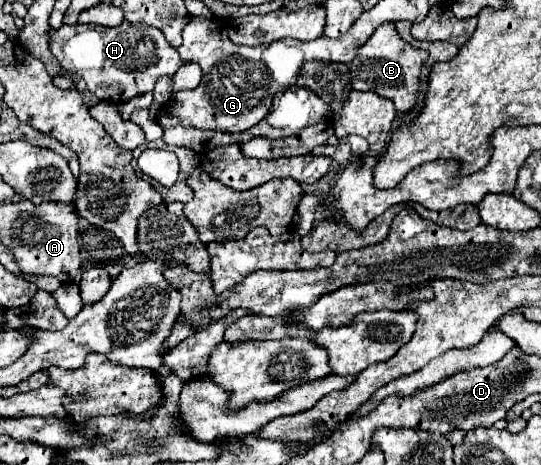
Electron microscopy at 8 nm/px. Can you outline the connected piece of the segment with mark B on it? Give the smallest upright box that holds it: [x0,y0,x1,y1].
[351,24,427,112]

